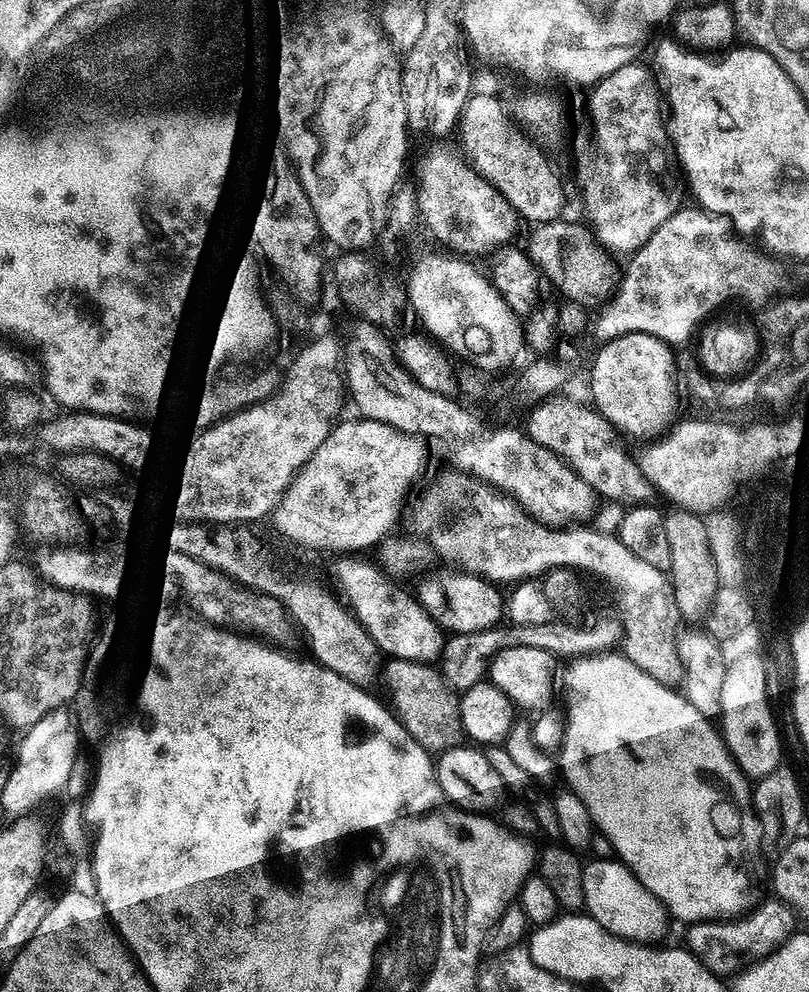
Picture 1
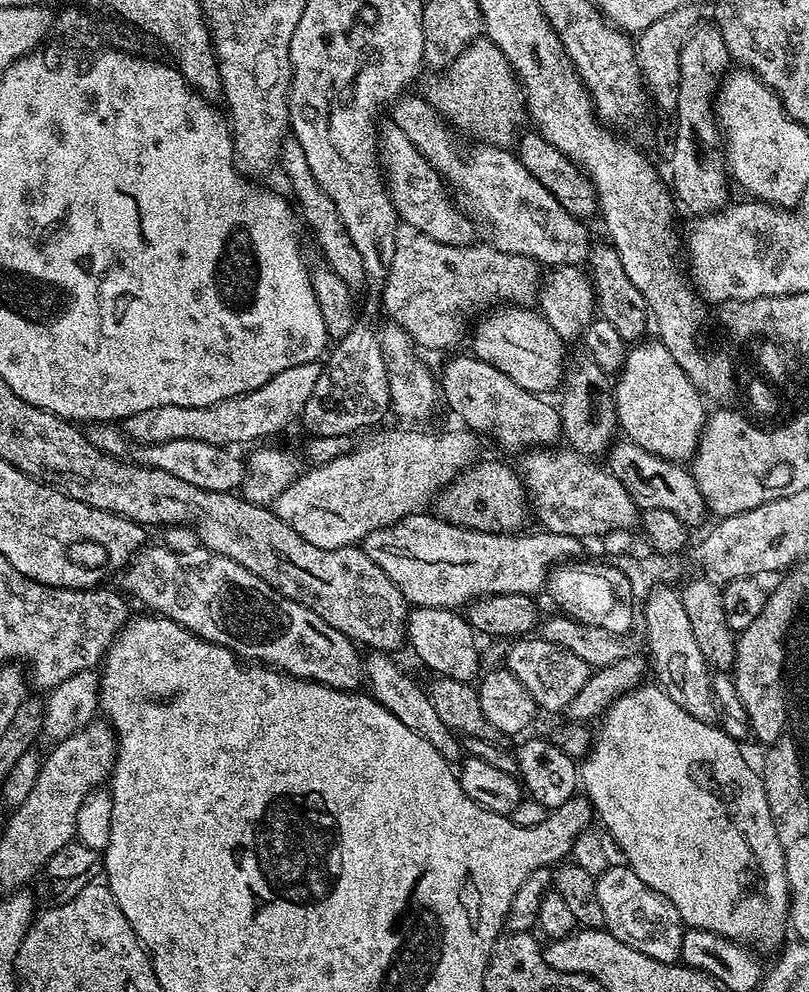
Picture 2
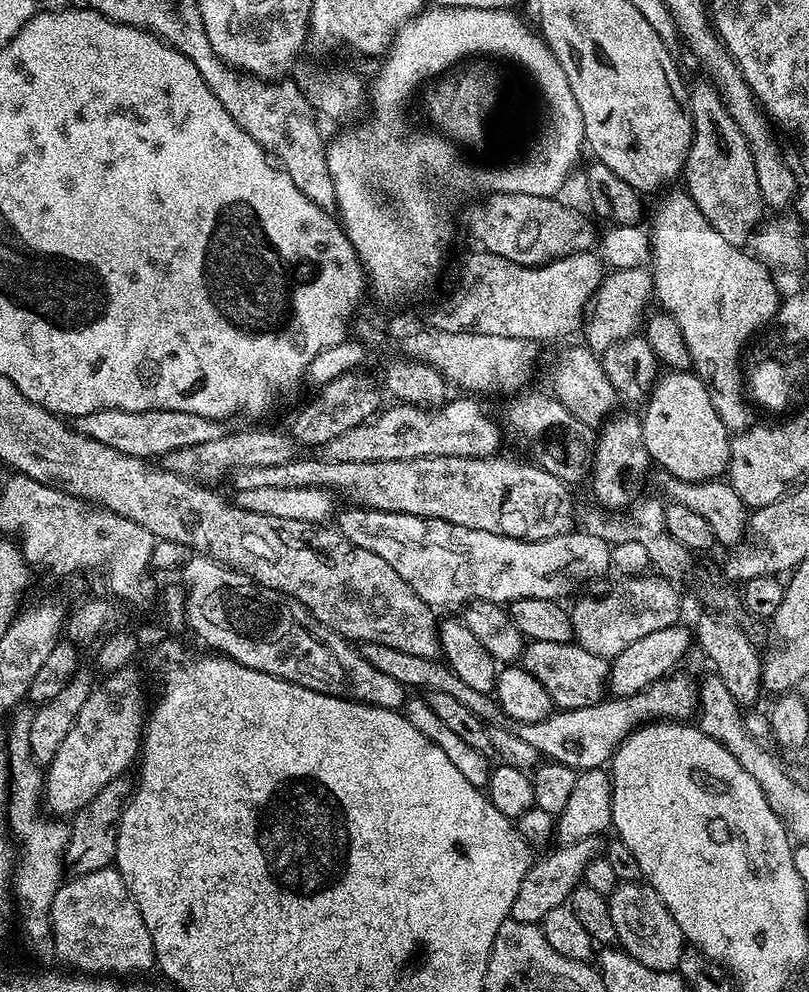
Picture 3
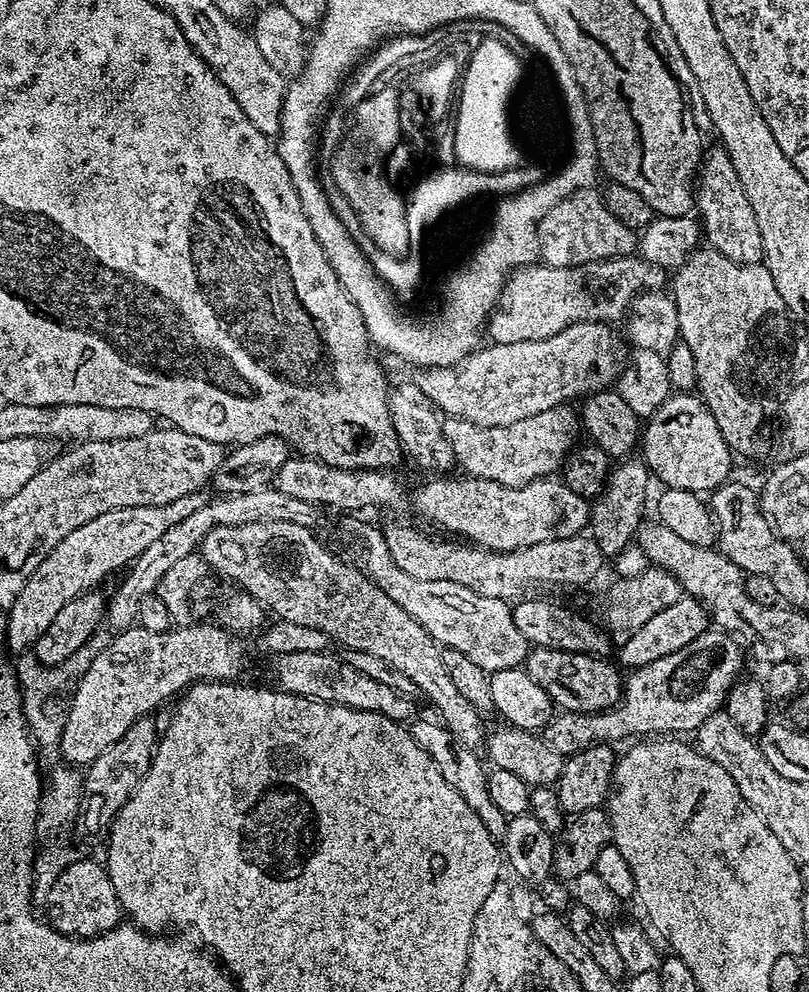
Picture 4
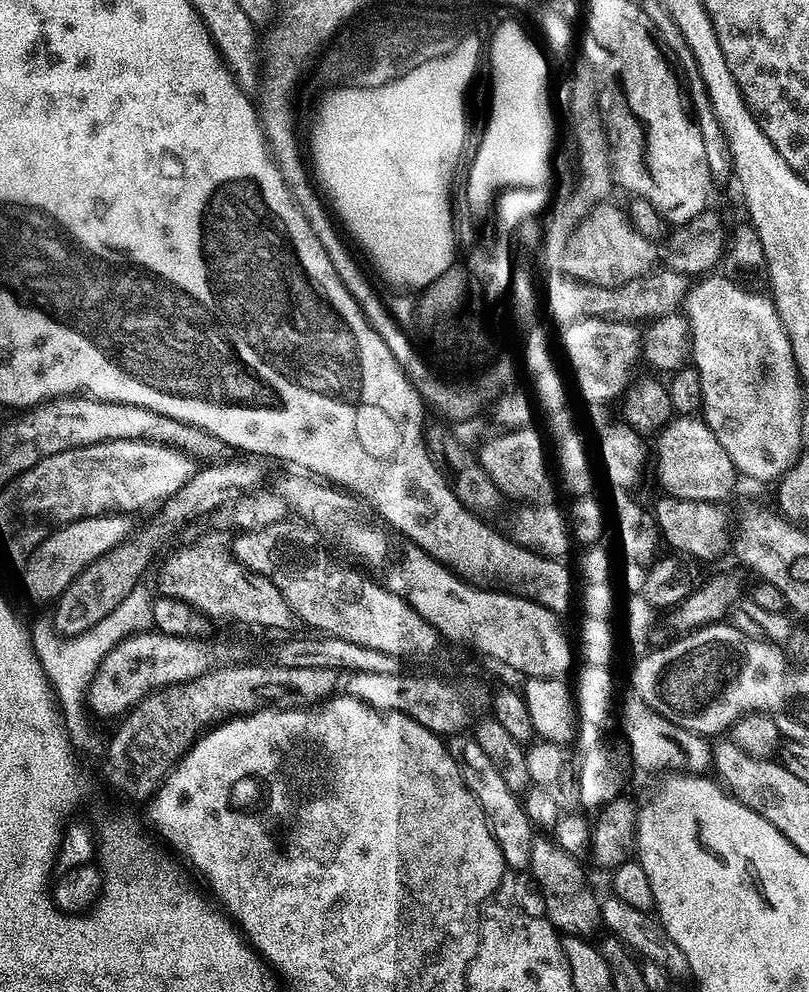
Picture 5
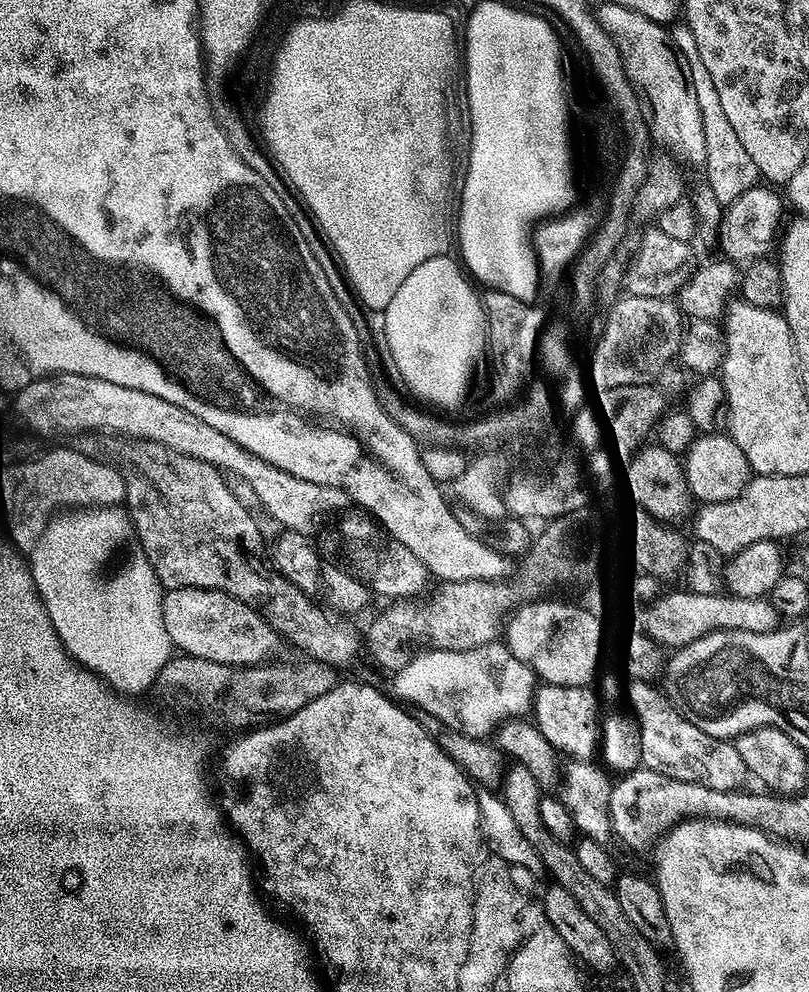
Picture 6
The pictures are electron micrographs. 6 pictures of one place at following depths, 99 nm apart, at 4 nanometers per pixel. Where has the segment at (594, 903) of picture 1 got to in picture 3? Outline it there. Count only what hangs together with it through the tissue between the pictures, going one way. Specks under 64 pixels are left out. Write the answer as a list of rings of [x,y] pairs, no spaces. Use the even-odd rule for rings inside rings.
[[[636,880],[621,881],[609,893],[608,905],[617,943],[623,951],[647,969],[668,972],[676,968],[684,949],[684,939],[678,924],[654,889]]]

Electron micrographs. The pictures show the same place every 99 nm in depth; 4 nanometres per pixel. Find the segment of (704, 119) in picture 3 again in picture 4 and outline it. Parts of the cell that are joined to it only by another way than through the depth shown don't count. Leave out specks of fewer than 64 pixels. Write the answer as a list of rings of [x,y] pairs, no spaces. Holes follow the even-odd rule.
[[[721,147],[709,149],[703,159],[698,176],[696,208],[698,212],[702,212],[700,220],[709,247],[740,263],[753,263],[763,257],[763,248],[760,245],[761,230],[758,229],[754,208],[746,196],[745,186],[738,178],[733,160]]]

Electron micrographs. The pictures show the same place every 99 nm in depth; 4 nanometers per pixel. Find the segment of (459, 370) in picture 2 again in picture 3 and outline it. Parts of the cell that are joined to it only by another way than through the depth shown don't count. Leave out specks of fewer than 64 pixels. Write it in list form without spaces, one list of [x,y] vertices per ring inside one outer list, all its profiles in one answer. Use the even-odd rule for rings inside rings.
[[[547,393],[525,394],[511,399],[513,401],[506,408],[505,427],[508,426],[518,437],[530,442],[536,442],[554,430],[564,430],[561,435],[556,434],[544,442],[536,443],[532,452],[533,461],[537,467],[546,470],[548,474],[554,475],[565,484],[571,484],[581,476],[583,479],[590,458],[591,427],[574,418],[554,396]]]

